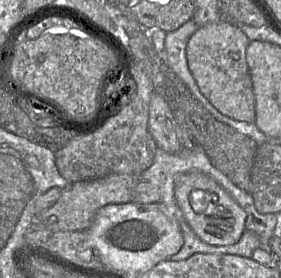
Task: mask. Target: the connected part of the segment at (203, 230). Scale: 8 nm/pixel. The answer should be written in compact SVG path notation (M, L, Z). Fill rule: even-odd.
M199 172L177 174L174 193L186 222L202 241L226 246L240 240L245 231L247 213L214 179Z

